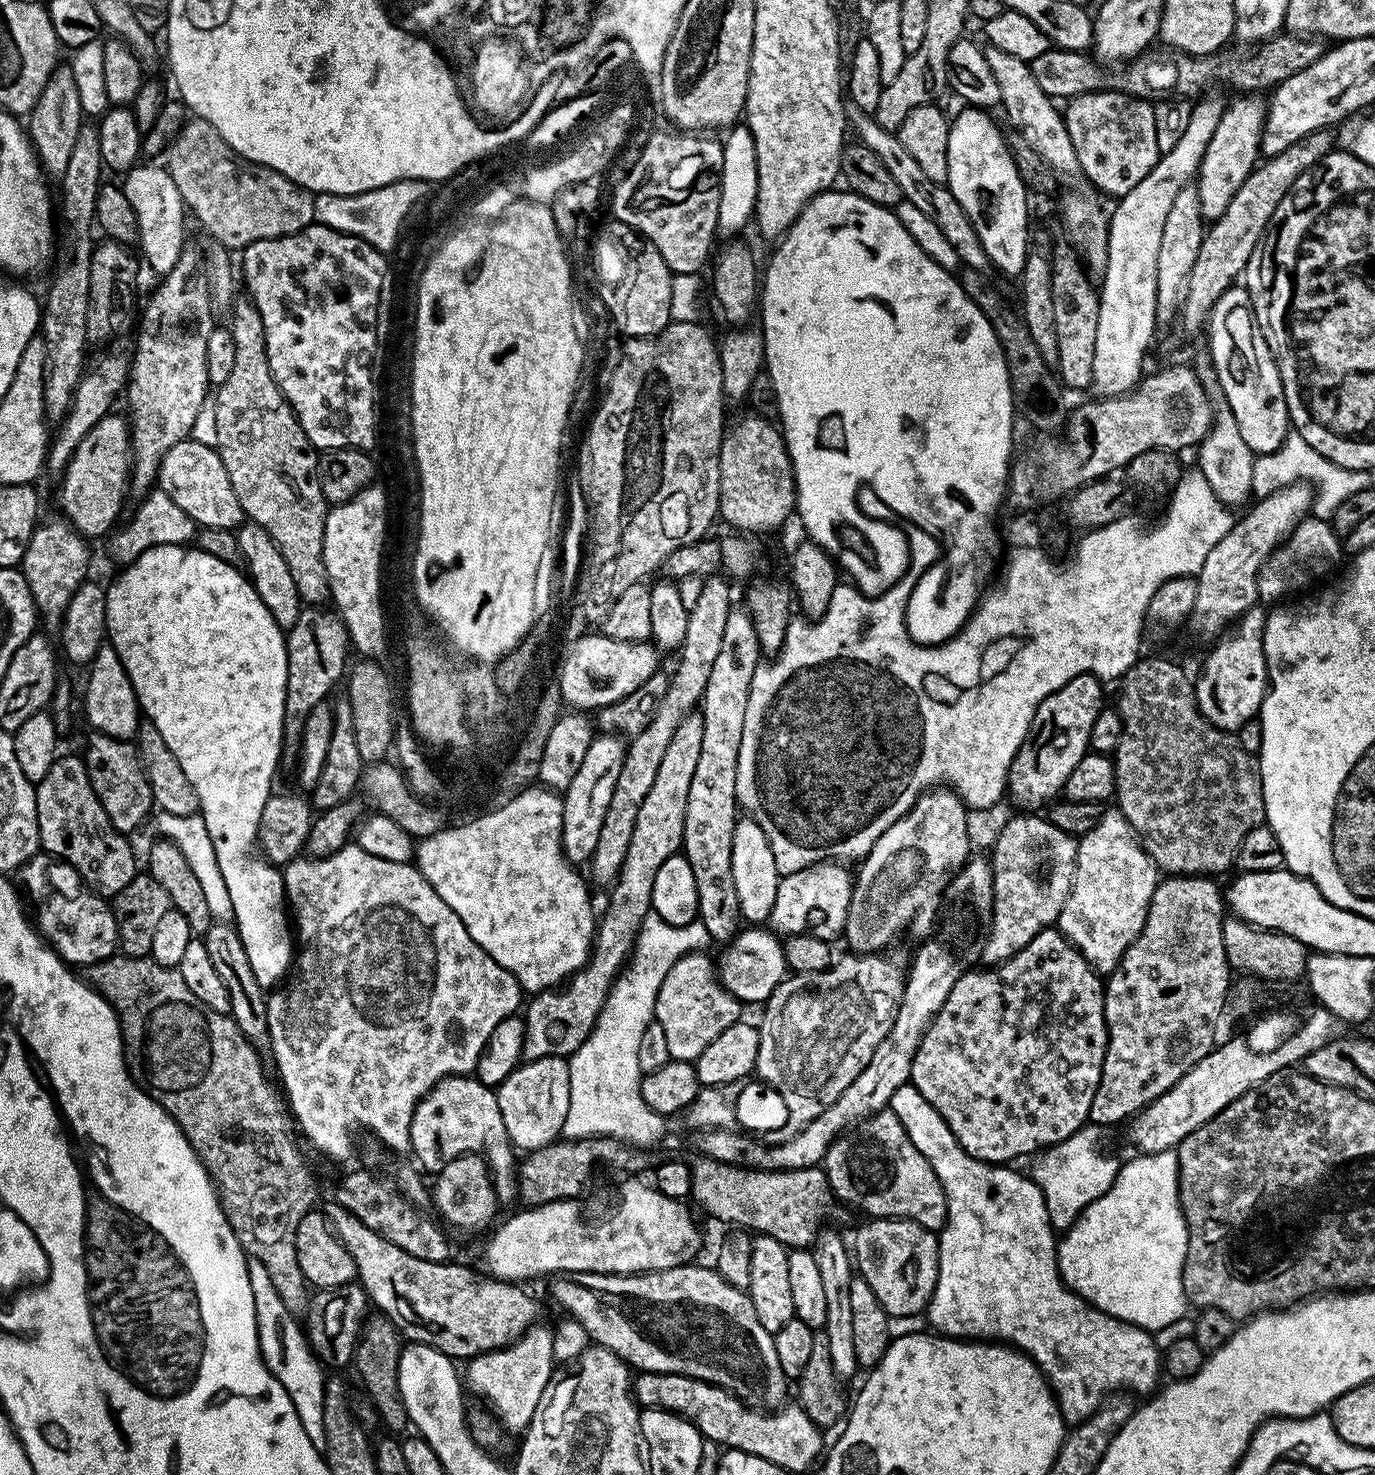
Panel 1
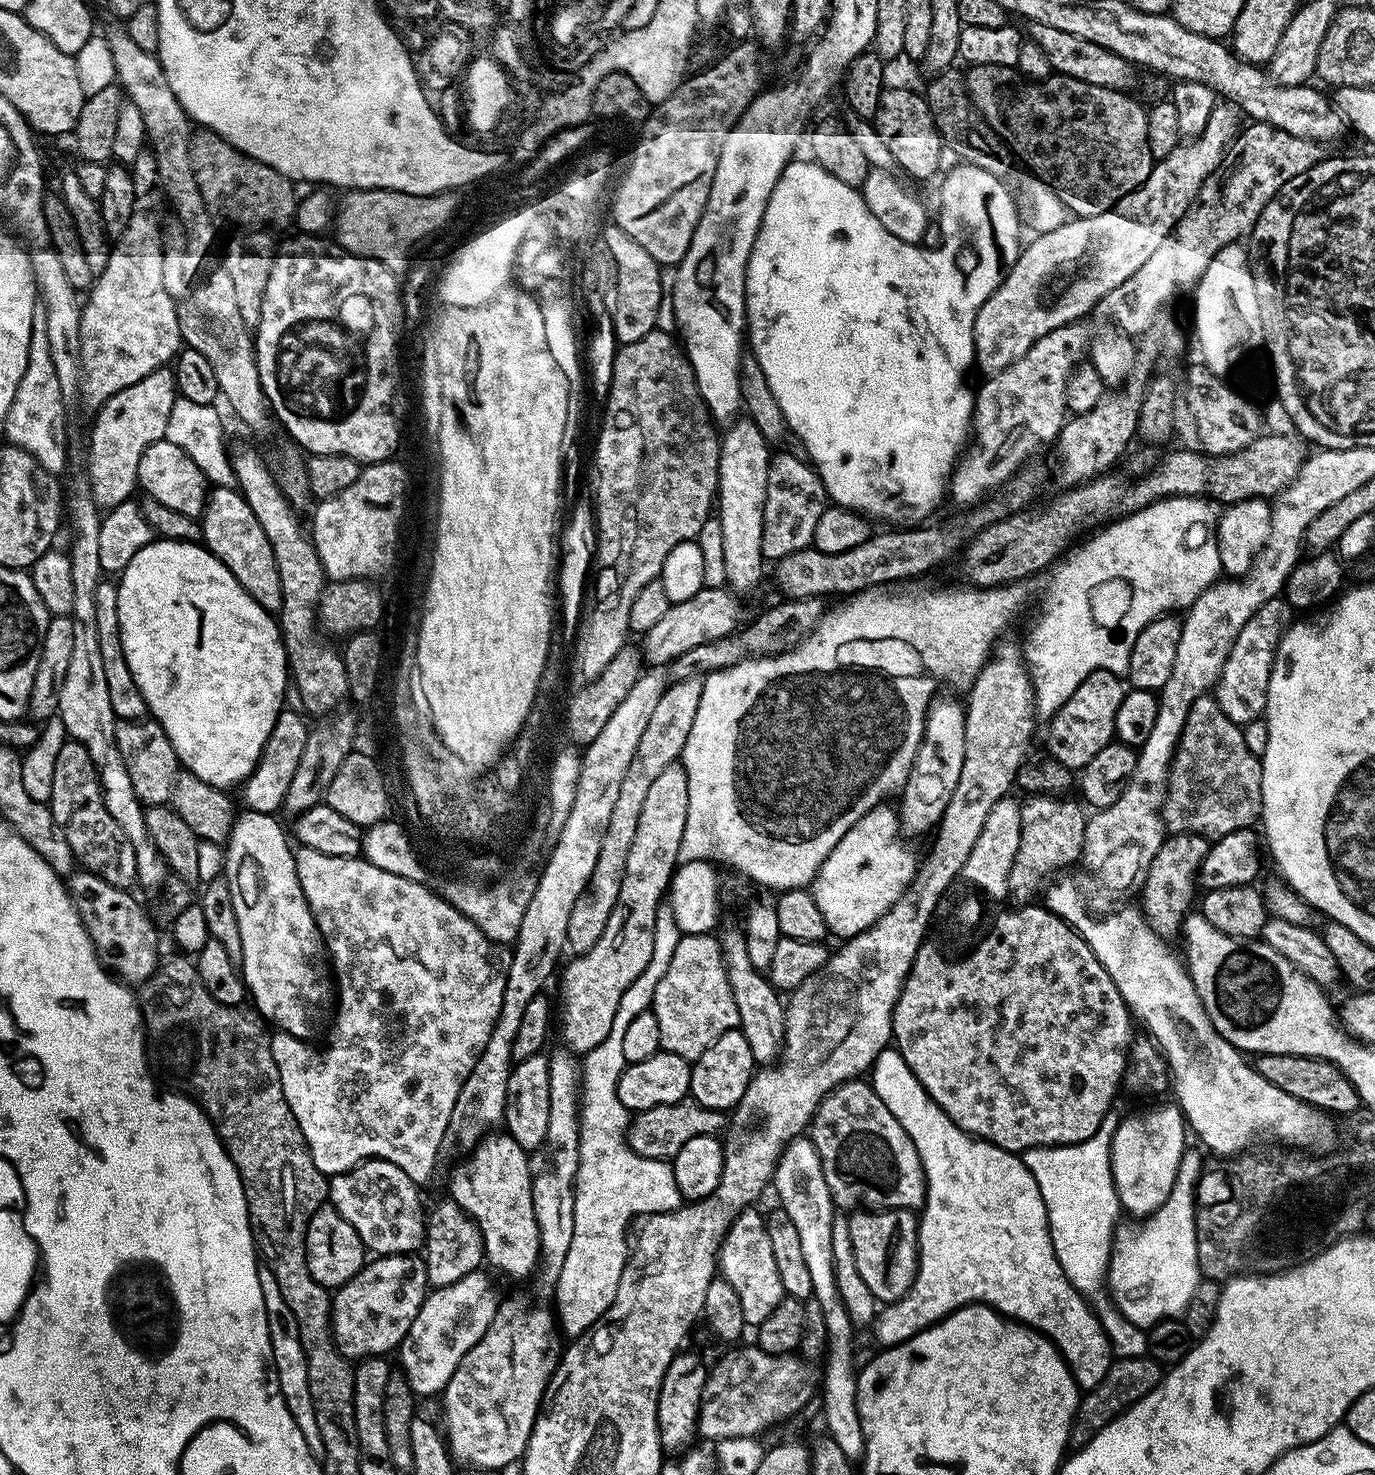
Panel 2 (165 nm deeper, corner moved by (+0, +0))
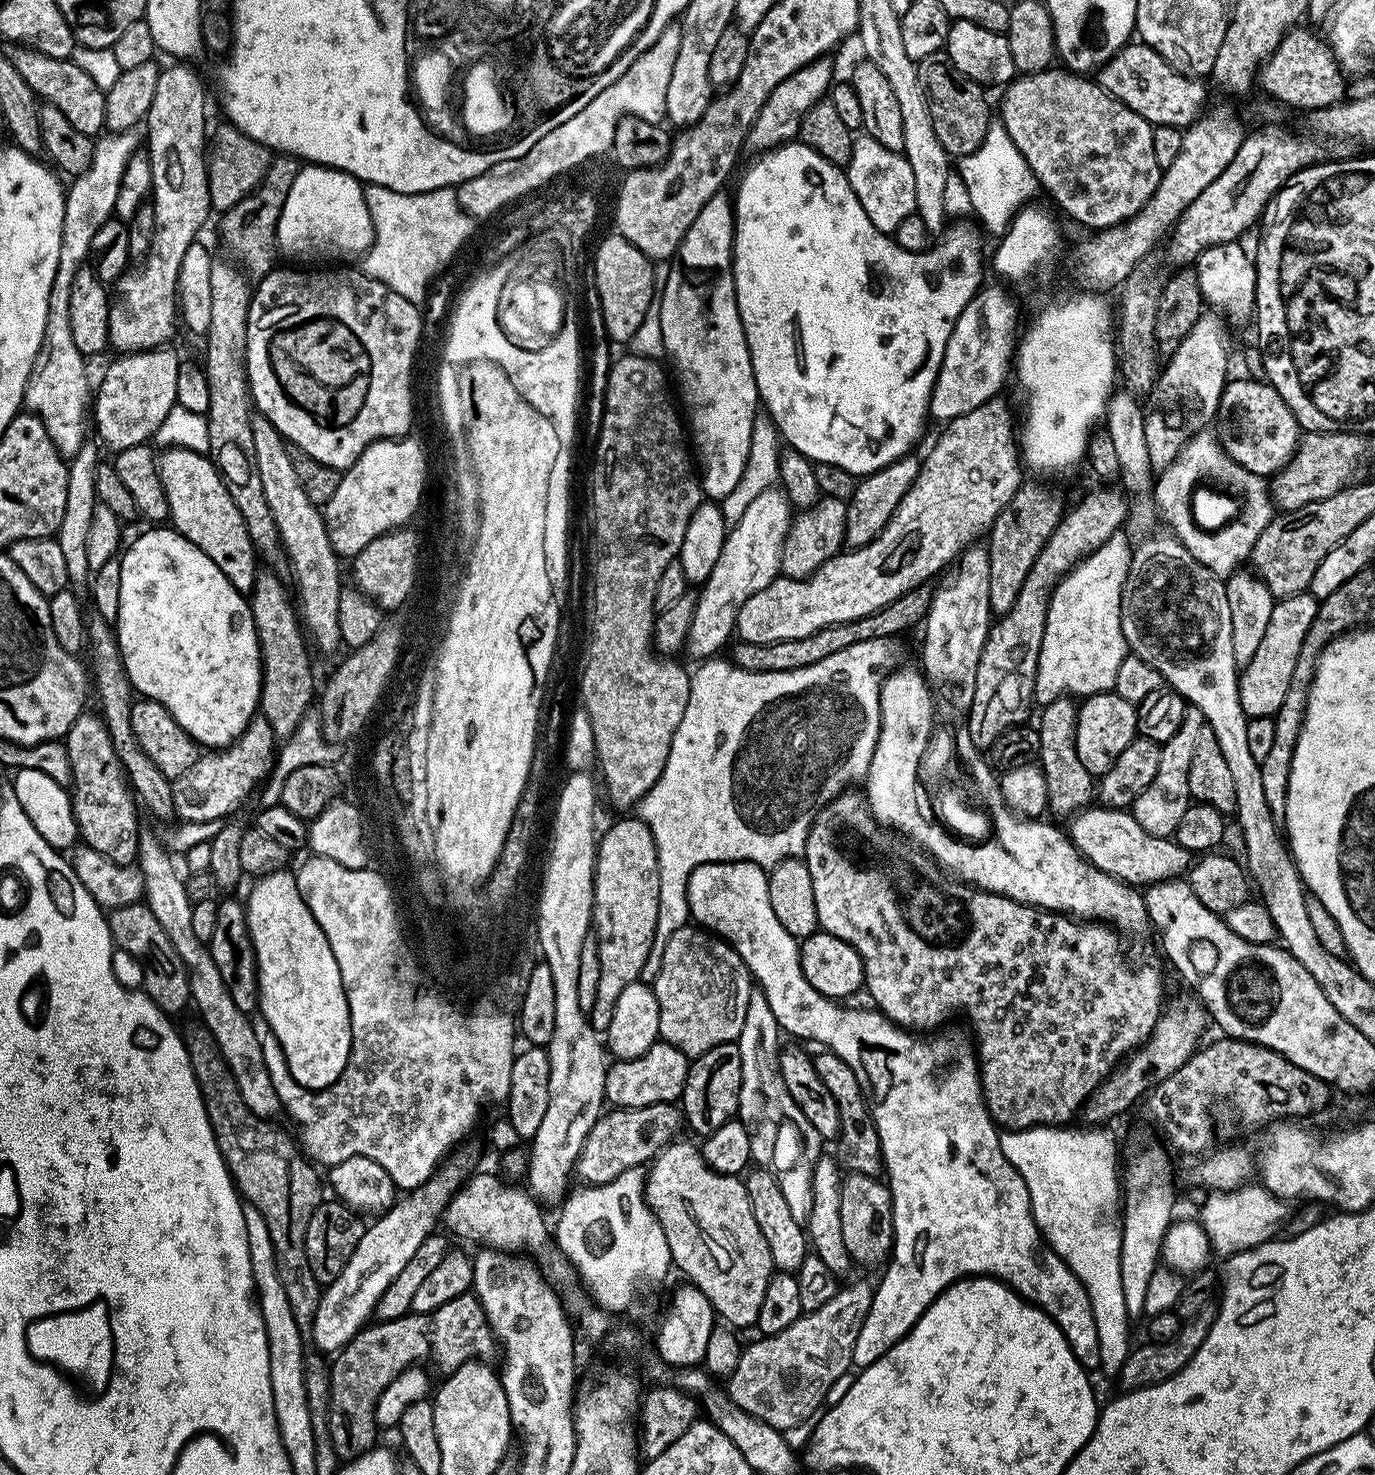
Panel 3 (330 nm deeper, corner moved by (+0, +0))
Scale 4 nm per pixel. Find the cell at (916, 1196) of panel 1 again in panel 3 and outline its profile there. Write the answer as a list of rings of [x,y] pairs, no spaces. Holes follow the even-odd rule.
[[[820,1050],[820,1053],[815,1053],[814,1059],[818,1078],[826,1082],[826,1090],[830,1090],[830,1094],[834,1094],[834,1102],[838,1102],[840,1111],[838,1159],[841,1165],[848,1172],[879,1177],[884,1167],[884,1155],[880,1152],[880,1139],[876,1133],[876,1124],[872,1121],[872,1114],[865,1100],[866,1092],[860,1079],[856,1077],[854,1070],[850,1070],[850,1066],[846,1066],[846,1062],[842,1062],[842,1058],[838,1058],[830,1050]]]

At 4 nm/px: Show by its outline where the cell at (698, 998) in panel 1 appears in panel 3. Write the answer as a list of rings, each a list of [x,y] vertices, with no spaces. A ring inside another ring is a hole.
[[[685,926],[670,934],[670,942],[666,942],[666,950],[662,950],[662,966],[650,987],[658,998],[660,1040],[682,1050],[684,1056],[695,1058],[706,1054],[706,1050],[714,1046],[738,1040],[754,981],[744,960],[728,945],[727,940],[721,940],[719,936],[699,926]]]

